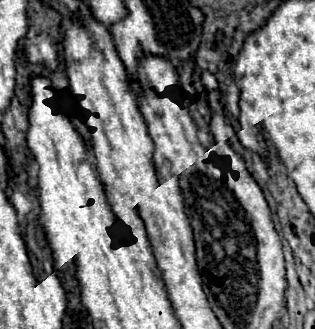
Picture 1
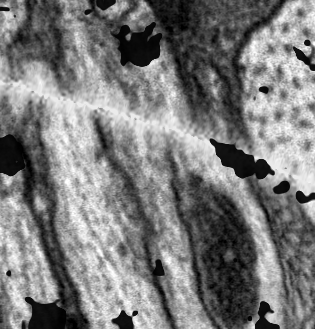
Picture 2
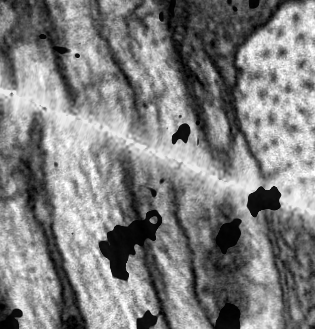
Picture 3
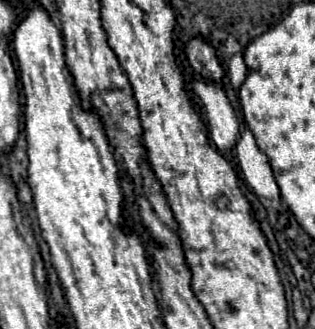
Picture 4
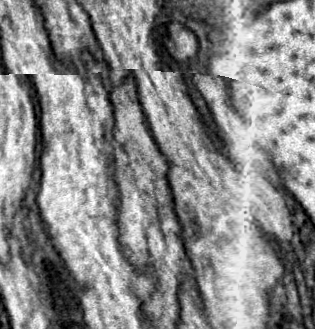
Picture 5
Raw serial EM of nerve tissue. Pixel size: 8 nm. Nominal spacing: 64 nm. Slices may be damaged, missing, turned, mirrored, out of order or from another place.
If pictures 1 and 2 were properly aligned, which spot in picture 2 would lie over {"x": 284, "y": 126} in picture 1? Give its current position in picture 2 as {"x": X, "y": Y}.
{"x": 266, "y": 131}

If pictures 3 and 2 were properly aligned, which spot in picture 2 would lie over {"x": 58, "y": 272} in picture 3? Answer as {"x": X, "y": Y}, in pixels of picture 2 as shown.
{"x": 57, "y": 270}

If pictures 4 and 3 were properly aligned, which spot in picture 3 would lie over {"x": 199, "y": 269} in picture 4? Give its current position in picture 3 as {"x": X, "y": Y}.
{"x": 202, "y": 271}

